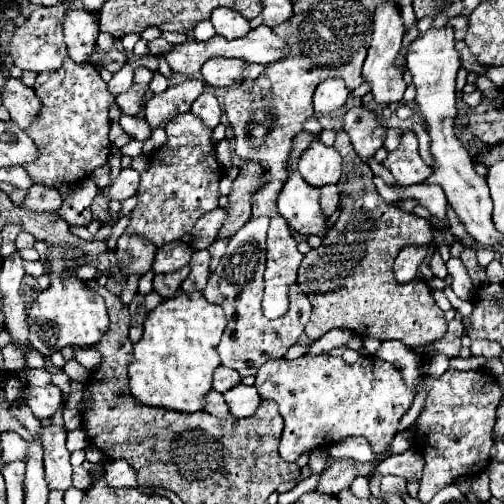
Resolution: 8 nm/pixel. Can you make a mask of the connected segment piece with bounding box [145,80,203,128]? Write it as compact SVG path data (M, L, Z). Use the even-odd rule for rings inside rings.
M185 80L179 86L169 86L161 94L153 94L145 104L145 120L151 128L165 128L165 124L181 114L189 112L195 98L203 92L203 84L199 80Z

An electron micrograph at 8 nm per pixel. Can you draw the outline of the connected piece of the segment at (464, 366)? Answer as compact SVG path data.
M469 356L467 360L457 358L457 360L453 360L451 364L453 364L455 368L459 368L459 370L479 370L479 368L483 368L483 366L487 364L487 360L481 358L481 356Z

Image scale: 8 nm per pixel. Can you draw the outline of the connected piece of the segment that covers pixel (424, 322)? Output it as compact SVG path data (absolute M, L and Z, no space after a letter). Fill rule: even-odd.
M337 132L335 150L343 156L343 174L337 182L341 192L341 212L331 230L323 236L323 244L319 248L313 248L305 254L301 260L299 272L297 272L297 284L309 298L313 312L305 326L305 334L309 340L321 338L331 328L347 328L363 338L379 338L383 340L401 340L405 346L419 350L427 348L431 342L439 340L447 332L447 322L443 318L443 310L435 304L431 288L425 280L411 280L407 284L399 284L393 274L393 262L401 248L405 246L425 246L431 244L431 226L425 218L419 218L415 214L407 214L393 204L387 204L375 190L373 184L373 172L367 164L359 160L359 156L353 152L353 146L349 142L349 136L345 132Z

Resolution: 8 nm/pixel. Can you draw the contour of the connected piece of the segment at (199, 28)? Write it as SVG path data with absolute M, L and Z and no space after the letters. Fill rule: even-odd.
M205 20L205 22L201 22L193 28L193 38L195 40L209 40L213 34L215 34L215 30L213 30L213 24L209 20Z

